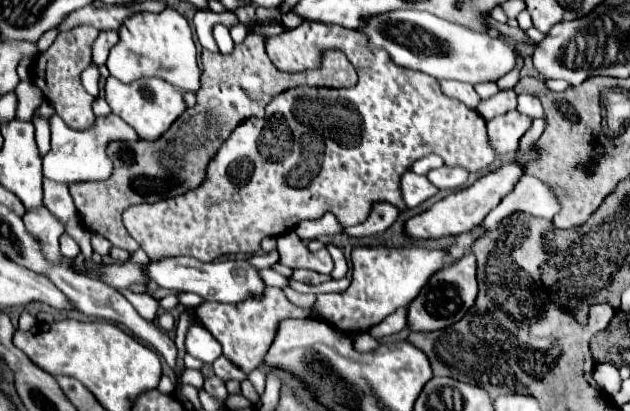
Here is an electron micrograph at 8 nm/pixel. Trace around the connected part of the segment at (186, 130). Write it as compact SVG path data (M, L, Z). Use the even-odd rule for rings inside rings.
M247 34L243 44L235 44L233 54L225 56L221 52L213 54L203 50L203 74L201 88L197 92L197 104L187 108L173 126L153 142L109 142L107 156L113 158L113 174L107 180L99 182L73 182L71 196L79 210L83 224L105 236L113 246L135 252L137 242L129 238L121 222L123 210L141 202L157 202L169 196L185 194L187 190L199 186L205 178L205 168L209 160L217 154L221 144L229 138L237 124L249 116L263 116L267 102L283 90L297 86L315 86L315 88L351 88L357 84L357 74L353 64L345 58L343 52L333 50L323 56L319 70L305 70L299 74L279 72L269 56L265 54L263 36Z

